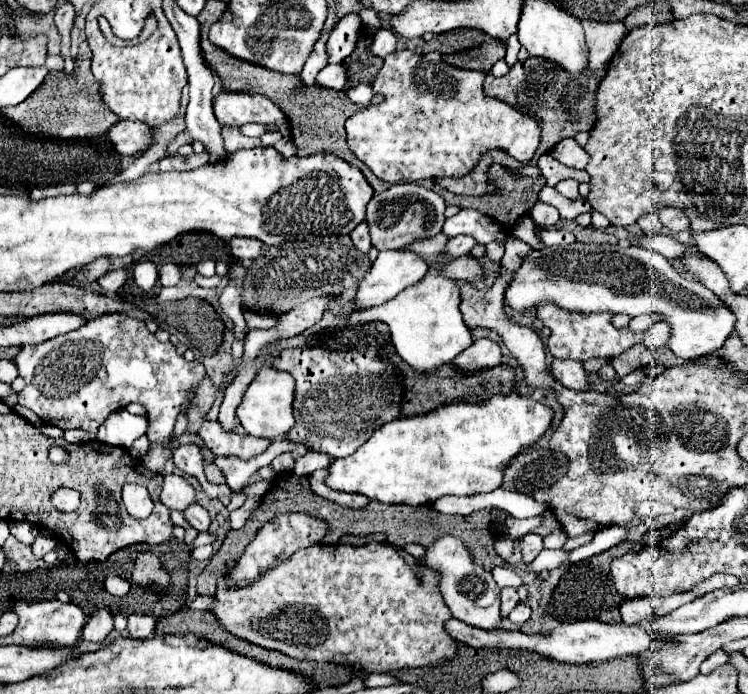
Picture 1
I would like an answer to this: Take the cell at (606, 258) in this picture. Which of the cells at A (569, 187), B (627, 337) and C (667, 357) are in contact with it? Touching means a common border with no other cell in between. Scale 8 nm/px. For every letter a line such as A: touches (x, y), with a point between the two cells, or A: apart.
A: apart
B: touches (571, 310)
C: touches (675, 354)

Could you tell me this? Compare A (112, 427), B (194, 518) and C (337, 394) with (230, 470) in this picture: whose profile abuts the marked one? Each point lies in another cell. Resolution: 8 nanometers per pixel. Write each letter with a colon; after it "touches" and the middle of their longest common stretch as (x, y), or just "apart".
A: apart
B: apart
C: touches (297, 443)

